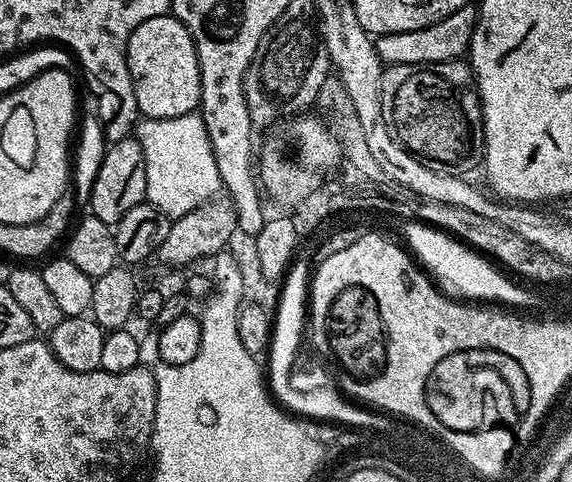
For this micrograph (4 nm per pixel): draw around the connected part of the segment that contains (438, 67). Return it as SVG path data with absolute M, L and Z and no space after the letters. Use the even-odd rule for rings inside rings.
M466 61L452 63L392 63L385 68L382 77L382 105L383 117L391 137L399 143L407 153L412 154L420 162L426 164L434 171L446 172L450 175L465 176L465 171L470 171L474 166L483 162L486 154L486 142L484 141L484 129L482 128L482 102L478 100L478 92L474 81L474 73L470 70L470 64Z

